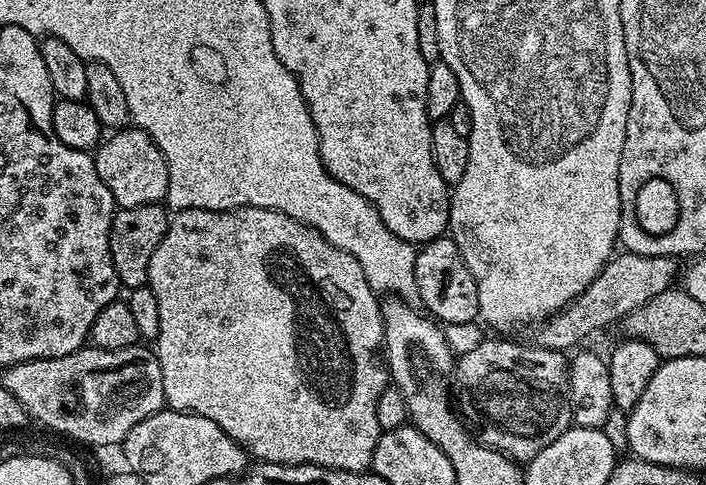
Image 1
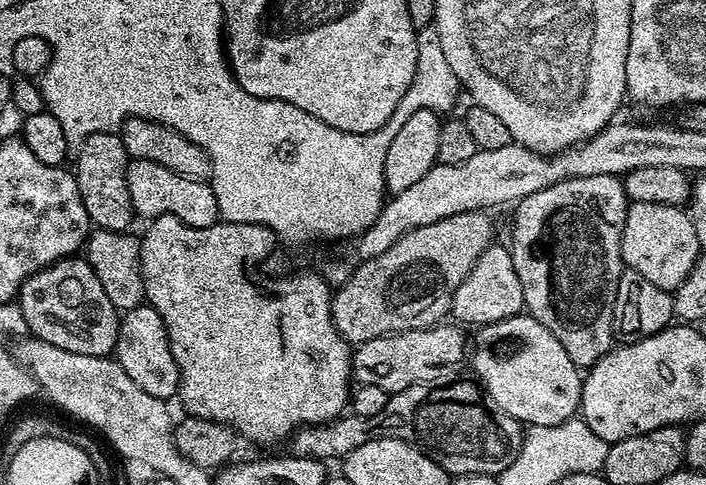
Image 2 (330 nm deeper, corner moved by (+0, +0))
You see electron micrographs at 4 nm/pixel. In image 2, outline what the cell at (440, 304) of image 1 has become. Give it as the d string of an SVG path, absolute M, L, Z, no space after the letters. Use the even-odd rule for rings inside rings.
M499 242L488 245L487 250L474 262L470 274L462 278L458 290L454 290L451 319L457 325L483 326L502 322L511 316L519 316L525 311L522 298L522 282L518 282L518 274L514 271L514 258L507 247Z

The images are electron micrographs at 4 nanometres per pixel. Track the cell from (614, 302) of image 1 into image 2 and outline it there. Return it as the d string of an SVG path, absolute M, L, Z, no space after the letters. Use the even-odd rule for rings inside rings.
M439 324L439 325L432 325L429 328L419 328L418 330L414 331L404 331L404 332L398 332L394 335L384 335L384 336L379 336L376 339L372 339L370 342L366 342L365 344L359 345L353 351L352 353L352 374L353 377L357 381L359 381L360 384L370 384L374 386L379 386L386 390L389 394L394 393L394 392L401 392L404 389L408 389L409 386L414 385L414 384L432 384L432 383L437 383L440 381L443 381L448 375L448 366L456 363L464 354L466 354L466 348L464 352L464 336L462 334L463 329L461 327L458 327L457 325L454 324L449 324L450 326L446 326L447 324Z

